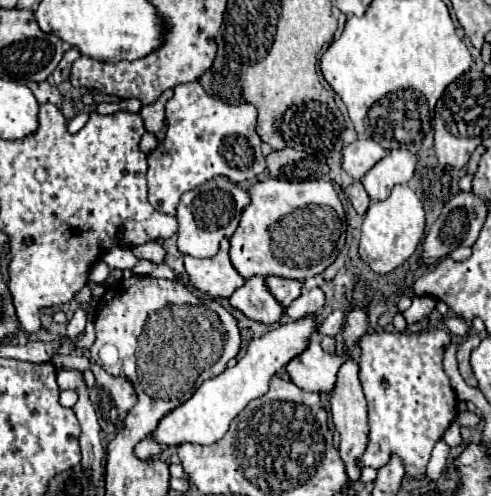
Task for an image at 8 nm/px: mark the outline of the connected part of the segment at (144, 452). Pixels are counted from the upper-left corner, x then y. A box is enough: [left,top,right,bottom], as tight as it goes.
[134,438,166,460]

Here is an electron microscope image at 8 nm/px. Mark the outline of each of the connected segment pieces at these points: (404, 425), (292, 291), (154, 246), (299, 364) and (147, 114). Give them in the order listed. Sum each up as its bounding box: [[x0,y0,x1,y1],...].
[[358,328,456,478],[264,276,302,308],[132,240,164,262],[286,336,344,392],[138,90,172,134]]

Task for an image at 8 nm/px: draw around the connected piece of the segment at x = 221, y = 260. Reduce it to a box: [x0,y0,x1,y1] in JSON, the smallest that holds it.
[184,238,244,298]

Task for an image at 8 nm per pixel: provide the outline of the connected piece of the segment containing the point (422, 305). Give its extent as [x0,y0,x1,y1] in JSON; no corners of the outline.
[402,296,436,324]

